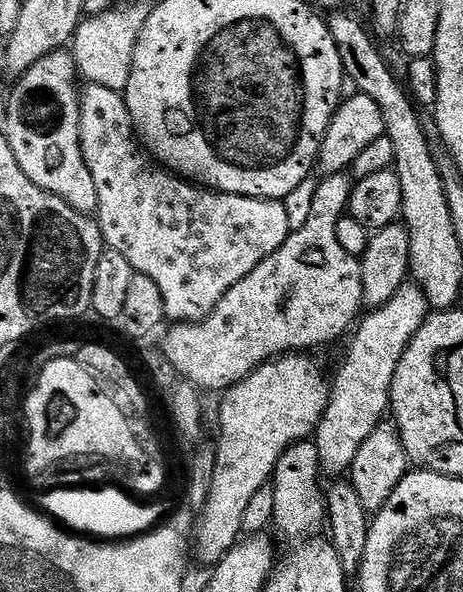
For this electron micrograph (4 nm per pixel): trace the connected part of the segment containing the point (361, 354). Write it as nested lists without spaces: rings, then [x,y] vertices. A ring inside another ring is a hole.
[[[407,293],[396,294],[386,305],[378,307],[371,316],[365,316],[360,321],[347,356],[334,382],[331,382],[326,412],[313,435],[317,456],[329,474],[346,473],[361,445],[382,423],[382,416],[386,415],[390,405],[392,378],[397,364],[413,336],[428,321],[426,297]]]

